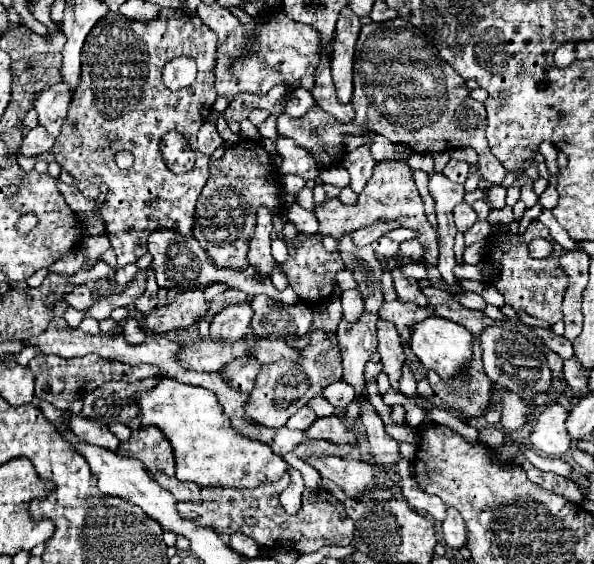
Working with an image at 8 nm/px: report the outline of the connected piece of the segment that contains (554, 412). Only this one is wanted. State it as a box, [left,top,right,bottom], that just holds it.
[531,402,571,458]

